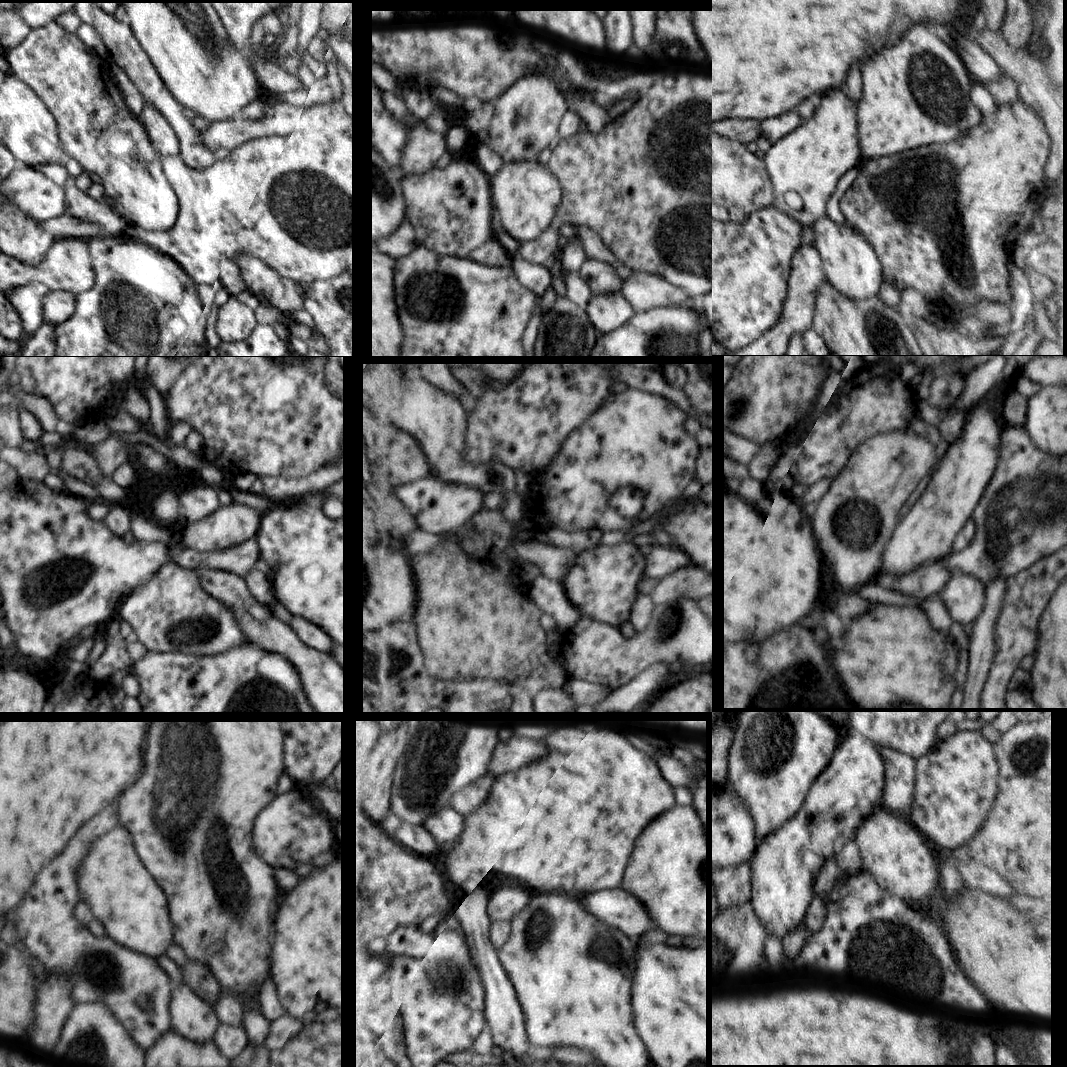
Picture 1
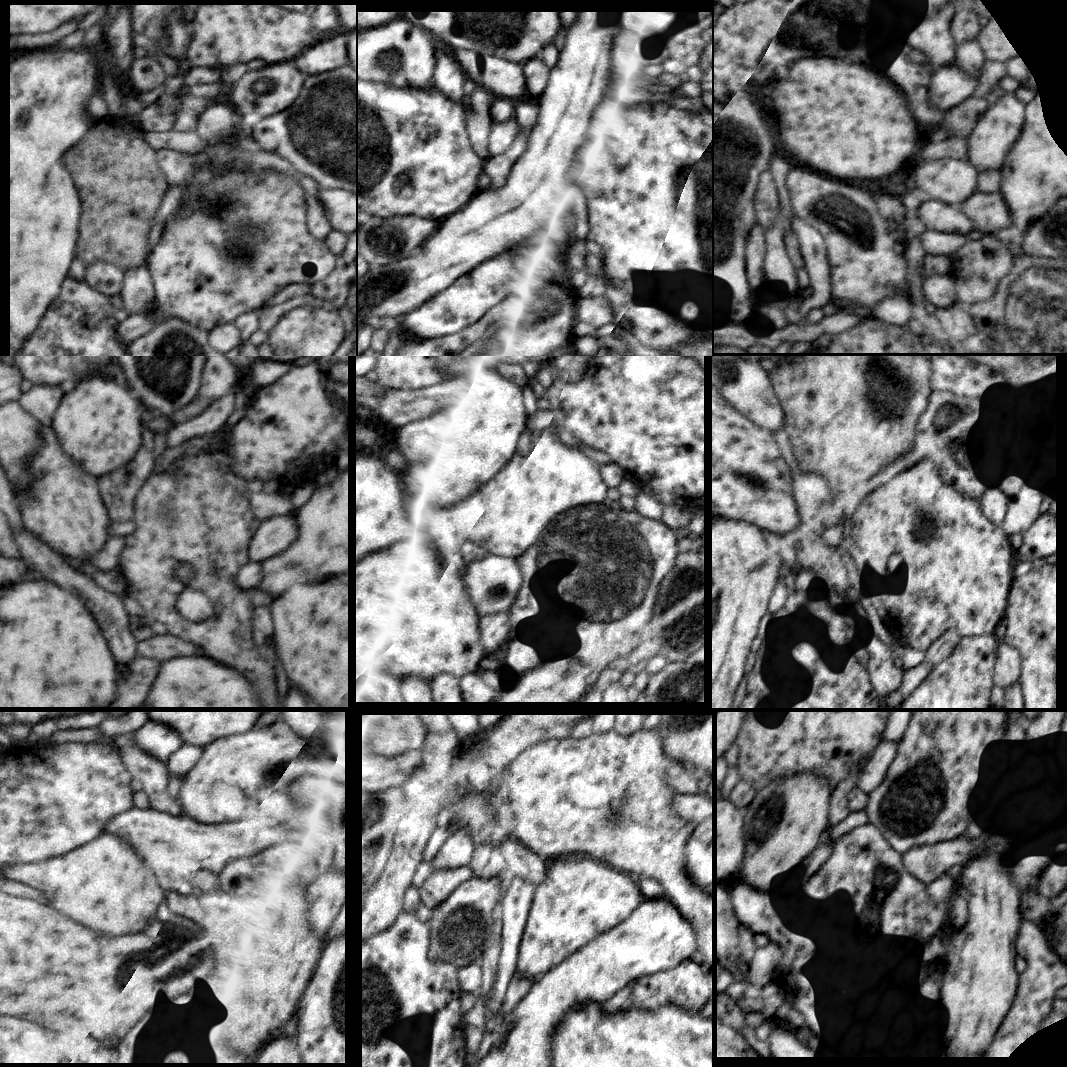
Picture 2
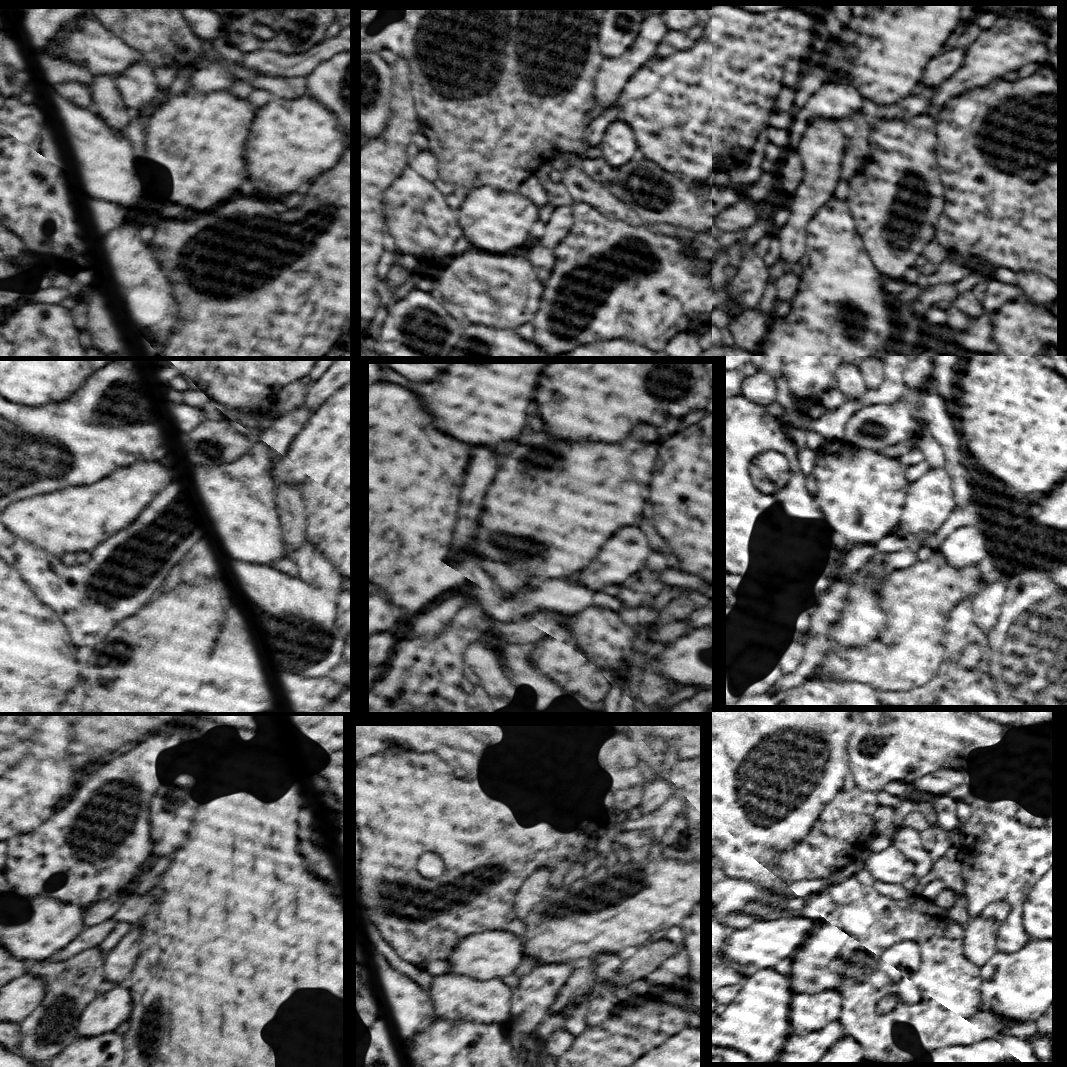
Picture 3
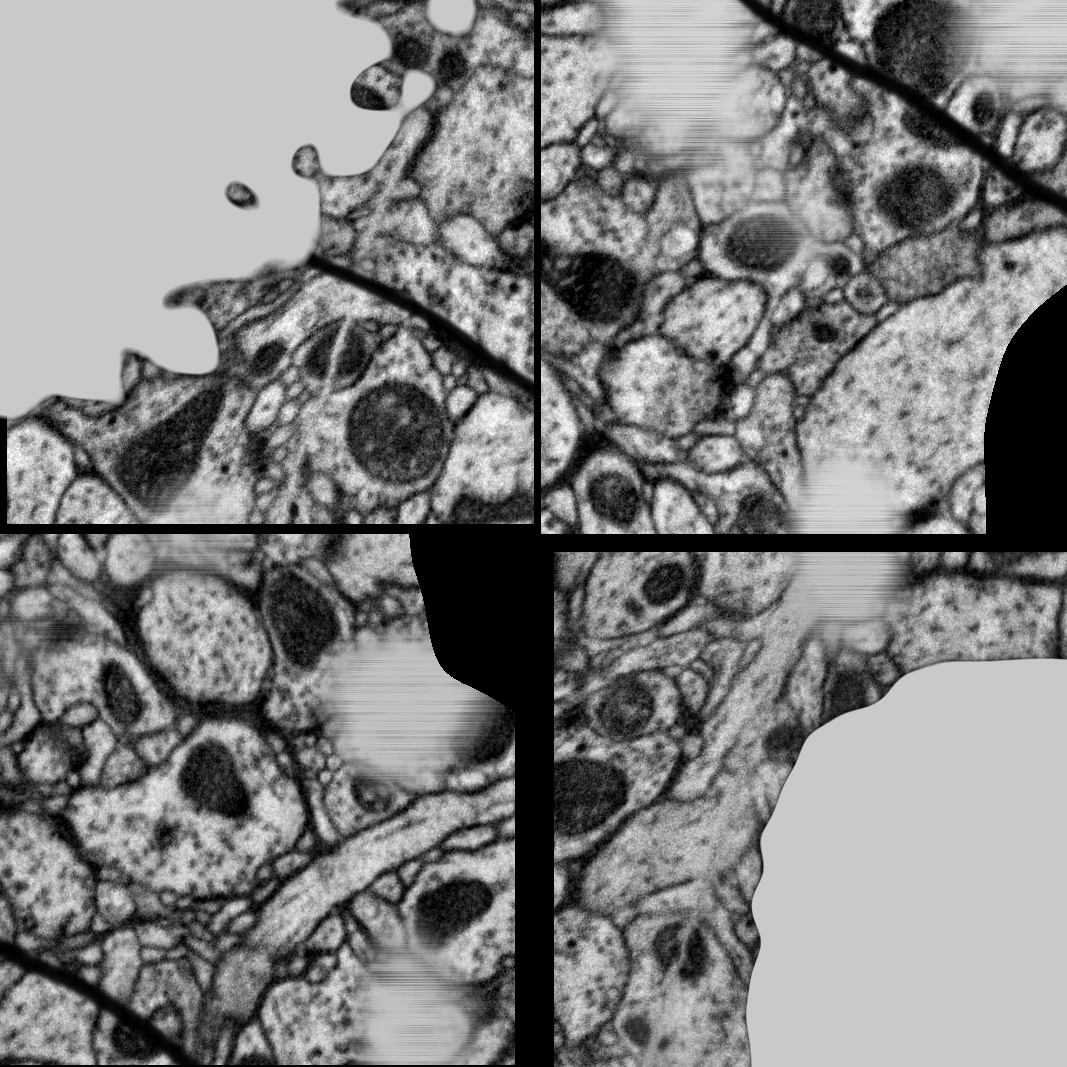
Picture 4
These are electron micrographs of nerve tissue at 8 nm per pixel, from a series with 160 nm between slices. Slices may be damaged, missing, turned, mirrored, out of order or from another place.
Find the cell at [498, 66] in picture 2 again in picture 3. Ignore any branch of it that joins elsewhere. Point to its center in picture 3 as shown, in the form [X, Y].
[822, 146]

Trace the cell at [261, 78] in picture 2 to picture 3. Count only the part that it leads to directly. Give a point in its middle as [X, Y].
[621, 25]

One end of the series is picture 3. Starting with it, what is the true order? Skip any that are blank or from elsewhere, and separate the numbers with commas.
3, 1, 4, 2

